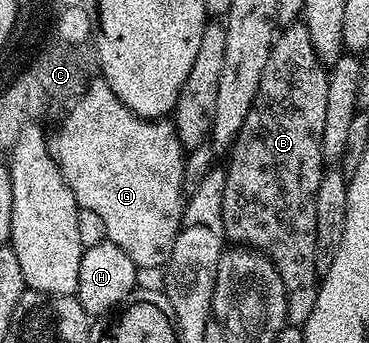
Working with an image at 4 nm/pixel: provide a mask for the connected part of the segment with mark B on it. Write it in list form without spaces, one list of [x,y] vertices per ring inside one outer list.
[[[294,22],[284,25],[283,31],[274,39],[273,48],[269,52],[267,58],[267,66],[263,66],[263,78],[259,78],[259,94],[255,94],[255,102],[251,102],[251,110],[247,110],[247,118],[243,122],[243,126],[237,132],[237,138],[233,141],[231,151],[228,153],[227,159],[229,164],[225,168],[225,189],[223,190],[223,226],[225,227],[226,241],[232,242],[237,246],[252,248],[256,251],[265,253],[269,261],[279,270],[279,278],[283,278],[283,286],[285,291],[289,293],[289,307],[291,309],[291,320],[294,325],[304,326],[307,318],[311,314],[311,310],[315,310],[315,302],[317,301],[317,289],[319,287],[319,269],[317,267],[317,235],[315,234],[315,194],[319,194],[319,182],[327,171],[327,165],[323,158],[323,121],[327,115],[327,82],[329,81],[329,73],[326,65],[322,64],[319,54],[315,54],[315,46],[311,46],[311,34],[307,34],[307,26],[303,22]]]

